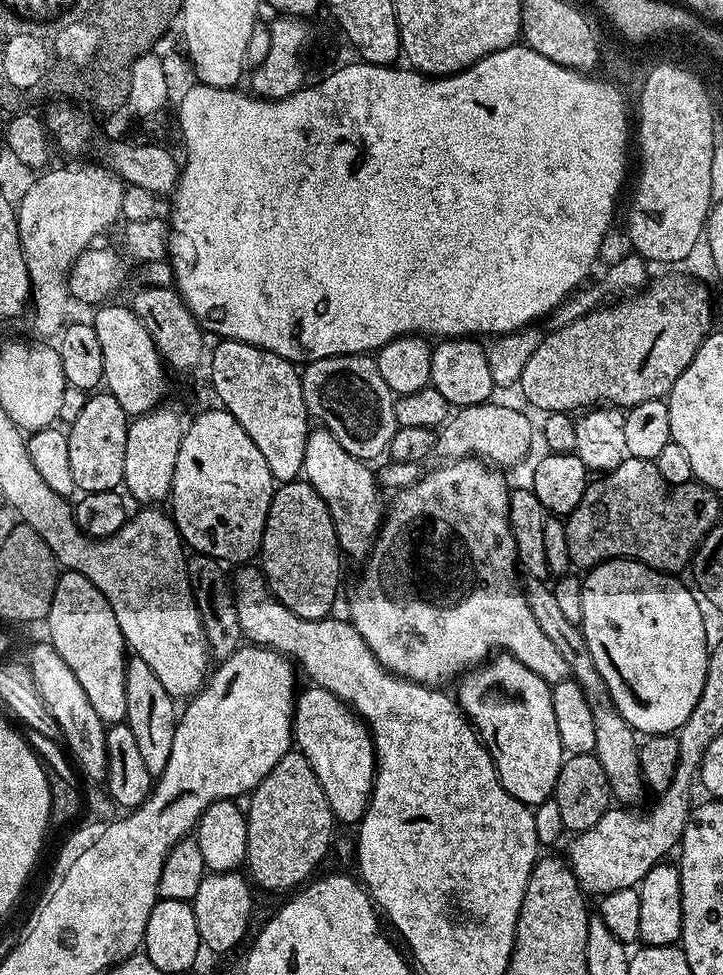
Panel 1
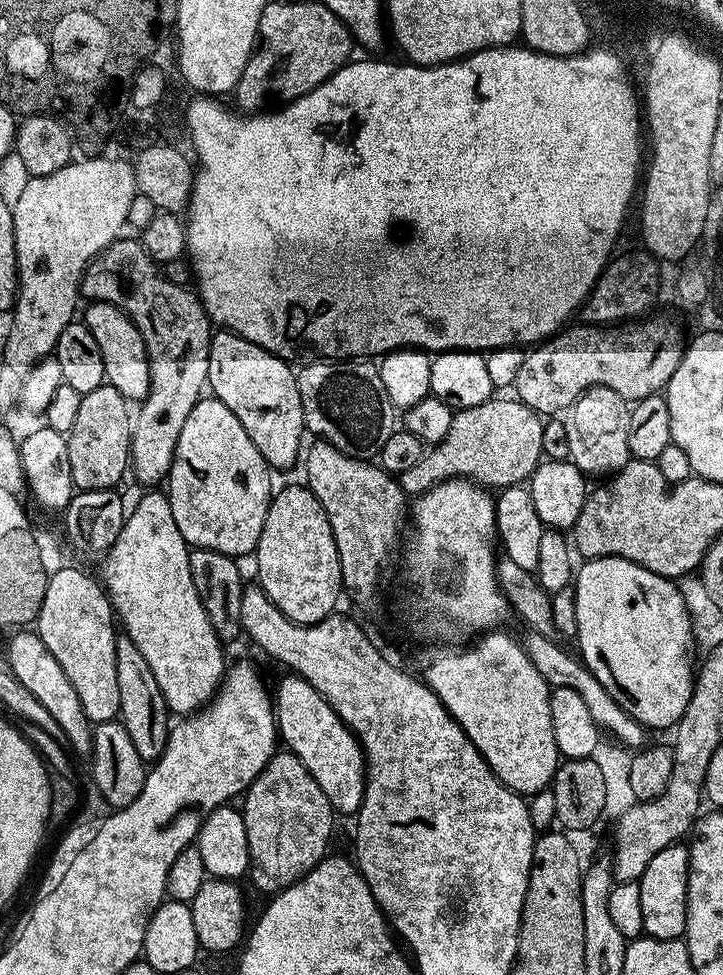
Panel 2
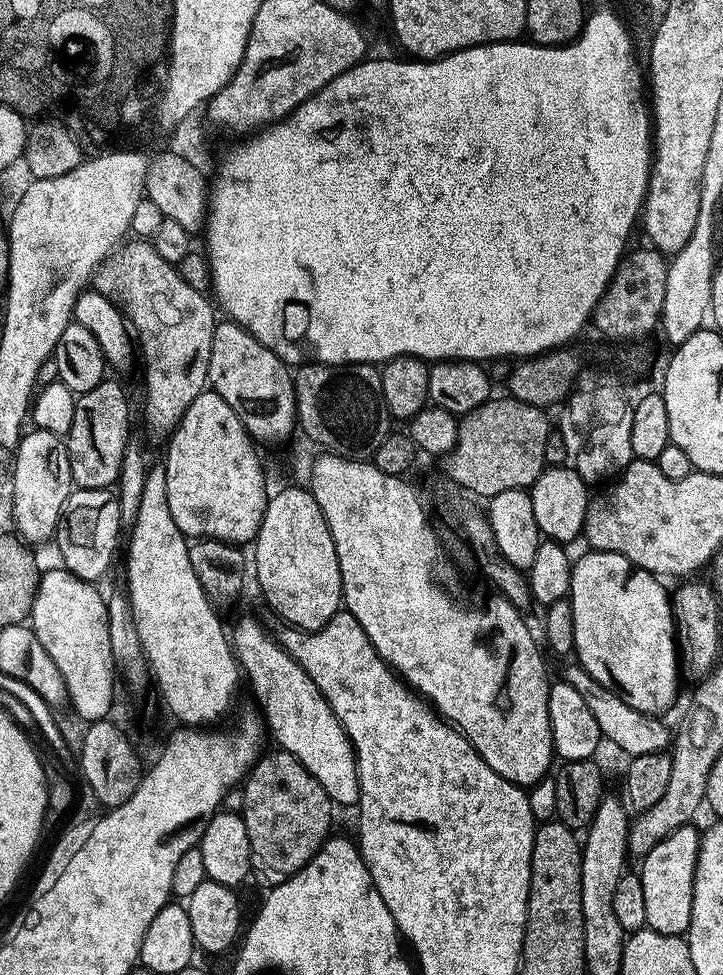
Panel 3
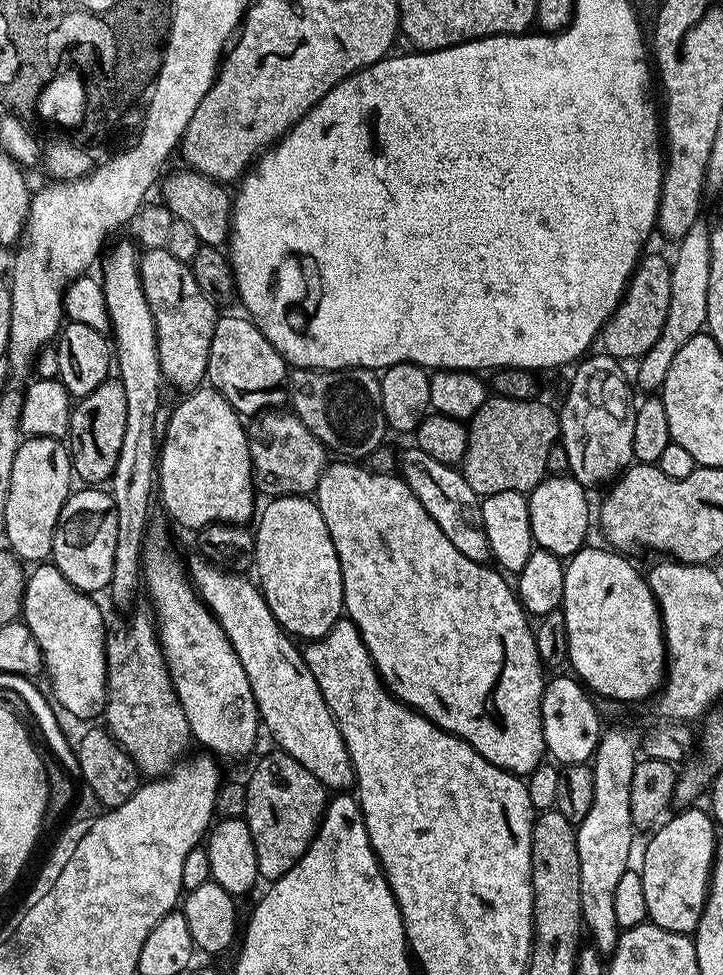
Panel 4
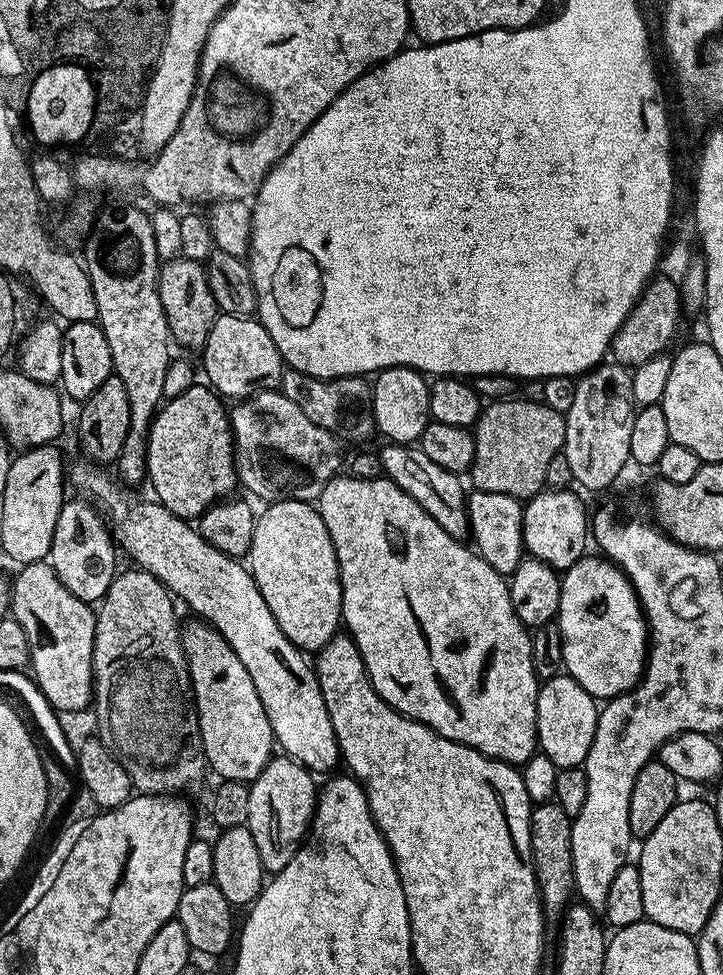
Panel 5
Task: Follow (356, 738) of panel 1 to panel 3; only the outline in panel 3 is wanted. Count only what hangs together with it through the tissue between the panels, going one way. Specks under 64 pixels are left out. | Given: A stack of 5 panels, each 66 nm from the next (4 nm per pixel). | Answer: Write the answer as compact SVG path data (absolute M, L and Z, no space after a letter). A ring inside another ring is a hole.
M248 616L242 617L237 622L236 629L231 629L230 643L236 653L239 667L246 673L246 680L252 683L252 688L260 699L260 706L264 710L262 711L263 721L266 723L267 731L269 728L273 738L280 743L277 745L283 751L294 754L294 758L298 758L298 762L302 762L302 766L306 766L306 770L310 770L310 774L318 778L318 786L326 790L333 805L359 805L360 779L356 765L356 752L352 748L346 730L338 722L334 710L330 710L326 698L322 698L318 686L314 686L310 674L306 674L306 670L302 670L302 666L298 666L298 662L294 662L288 651L281 648L273 637L272 640L268 637L267 630L258 621L251 620Z

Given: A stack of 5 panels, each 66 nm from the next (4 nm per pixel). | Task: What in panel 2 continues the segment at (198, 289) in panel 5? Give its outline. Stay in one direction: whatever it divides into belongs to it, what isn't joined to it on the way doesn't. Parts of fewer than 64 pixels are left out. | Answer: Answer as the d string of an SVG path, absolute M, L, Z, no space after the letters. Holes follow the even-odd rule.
M116 239L110 247L104 248L92 257L86 266L84 277L80 279L78 292L83 299L85 296L85 301L88 302L101 300L107 304L115 304L132 319L134 326L142 334L144 349L148 355L150 386L147 396L137 407L141 408L135 409L134 412L130 472L131 475L136 475L137 485L156 486L159 485L156 484L159 480L161 483L167 477L174 458L174 450L178 446L178 434L182 434L182 425L186 423L186 418L190 418L190 410L194 410L196 403L205 395L214 325L204 313L204 305L201 304L199 295L191 287L168 282L148 256L148 251L144 249L139 239L124 239Z

